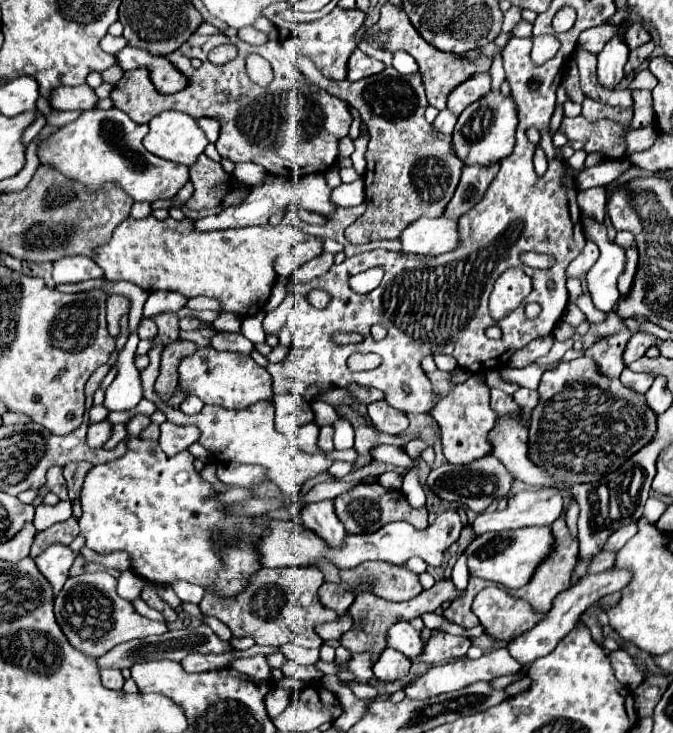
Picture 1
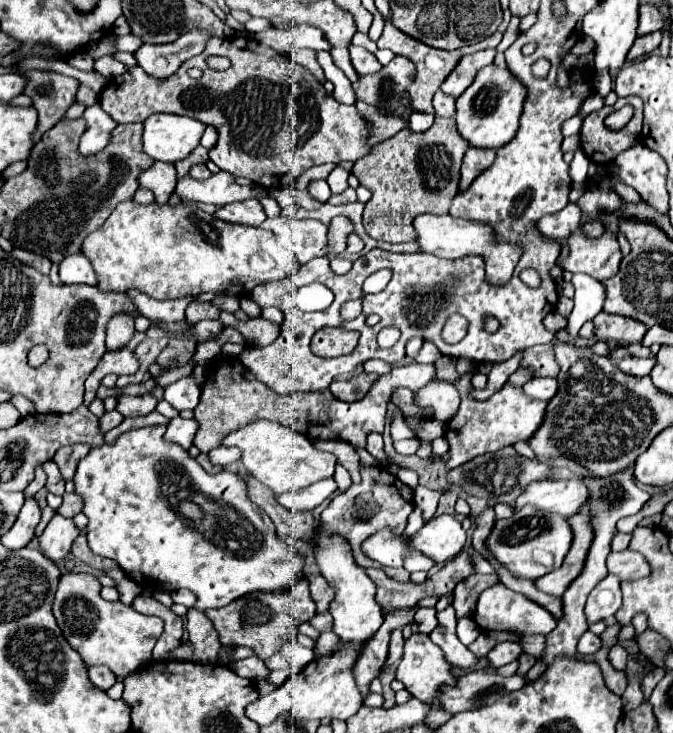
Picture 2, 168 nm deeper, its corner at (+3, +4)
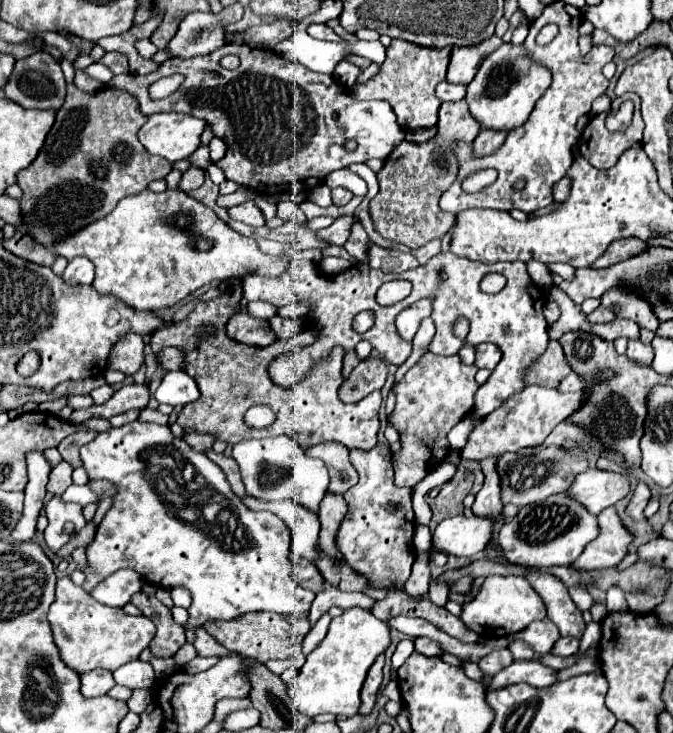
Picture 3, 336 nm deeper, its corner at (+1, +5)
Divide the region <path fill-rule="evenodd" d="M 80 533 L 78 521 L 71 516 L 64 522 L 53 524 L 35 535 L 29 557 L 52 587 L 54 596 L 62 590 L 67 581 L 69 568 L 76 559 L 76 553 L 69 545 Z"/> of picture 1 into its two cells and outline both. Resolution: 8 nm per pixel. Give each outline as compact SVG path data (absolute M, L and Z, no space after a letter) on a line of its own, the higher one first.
M73 515L64 522L53 524L50 528L42 530L42 532L35 535L30 548L29 557L32 559L37 558L39 554L42 554L46 548L49 548L49 546L53 544L69 546L79 533L78 521Z
M59 544L49 546L34 558L38 570L52 587L54 596L62 590L75 559L76 553L71 551L69 546Z

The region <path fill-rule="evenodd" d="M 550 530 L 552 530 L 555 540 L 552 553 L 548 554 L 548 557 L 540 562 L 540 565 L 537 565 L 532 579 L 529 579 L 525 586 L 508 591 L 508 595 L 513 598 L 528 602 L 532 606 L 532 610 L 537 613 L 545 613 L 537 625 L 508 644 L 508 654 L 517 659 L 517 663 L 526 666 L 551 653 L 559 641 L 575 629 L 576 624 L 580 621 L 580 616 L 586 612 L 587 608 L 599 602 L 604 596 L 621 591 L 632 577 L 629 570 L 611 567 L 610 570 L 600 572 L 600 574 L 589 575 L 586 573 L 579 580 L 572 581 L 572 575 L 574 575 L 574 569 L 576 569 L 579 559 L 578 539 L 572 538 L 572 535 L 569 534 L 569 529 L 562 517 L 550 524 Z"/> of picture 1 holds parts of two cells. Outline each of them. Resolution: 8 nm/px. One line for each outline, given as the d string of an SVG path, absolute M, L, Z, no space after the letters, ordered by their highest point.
M559 517L556 521L553 521L550 524L550 530L552 530L552 535L555 540L555 545L552 546L552 553L548 554L548 557L540 562L540 565L537 565L532 579L529 579L529 582L525 583L525 586L508 591L508 595L513 596L513 598L528 602L532 606L532 610L537 613L547 613L557 594L569 588L572 583L574 569L576 569L579 559L578 539L572 538L572 535L569 534L569 529L567 529L564 518Z
M611 567L610 570L600 572L600 574L589 575L586 573L579 580L572 581L568 589L561 591L553 599L550 610L545 613L537 625L534 625L533 628L530 628L521 636L517 636L515 640L508 644L508 654L517 659L517 663L529 666L534 660L551 653L559 644L559 641L565 638L571 630L575 629L576 624L580 621L580 616L586 612L587 608L599 602L604 596L621 591L631 581L631 577L629 570Z

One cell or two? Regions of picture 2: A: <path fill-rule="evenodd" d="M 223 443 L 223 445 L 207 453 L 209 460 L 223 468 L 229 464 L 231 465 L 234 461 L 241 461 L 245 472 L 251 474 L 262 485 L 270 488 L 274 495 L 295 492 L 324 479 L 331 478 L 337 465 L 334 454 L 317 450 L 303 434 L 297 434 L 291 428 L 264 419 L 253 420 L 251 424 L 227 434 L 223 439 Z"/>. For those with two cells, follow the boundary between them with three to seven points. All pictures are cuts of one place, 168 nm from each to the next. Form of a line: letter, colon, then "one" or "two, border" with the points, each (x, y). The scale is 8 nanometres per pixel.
A: two, border (224, 444), (237, 447), (240, 450), (241, 460)

